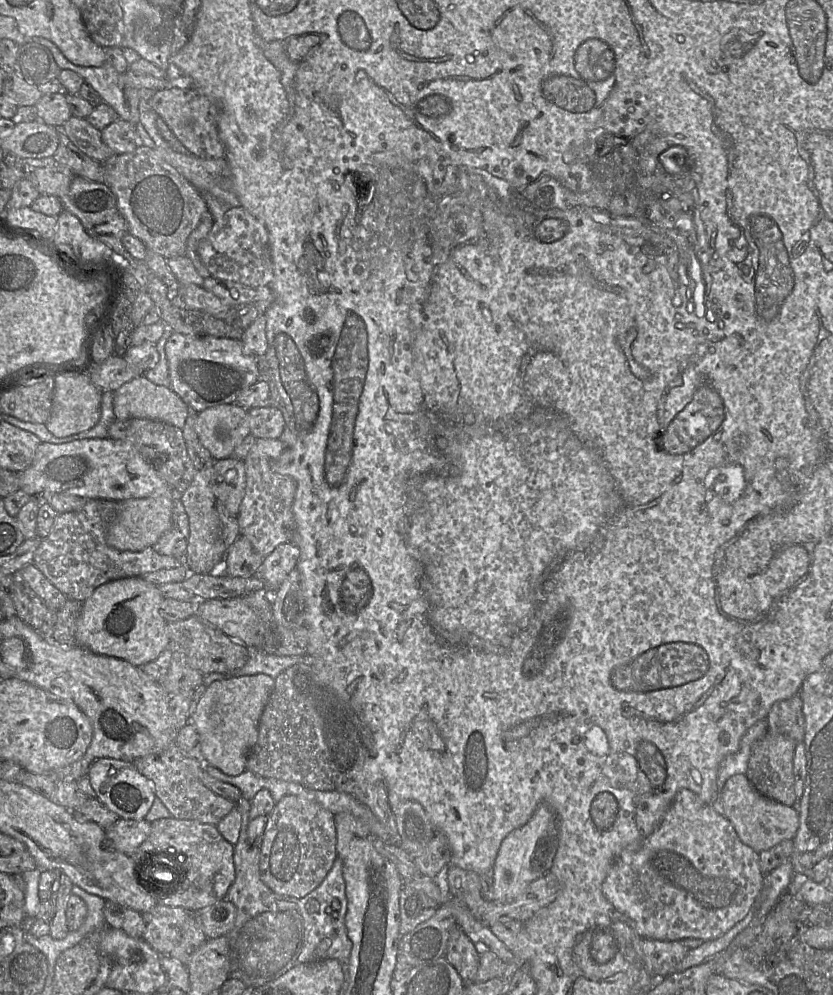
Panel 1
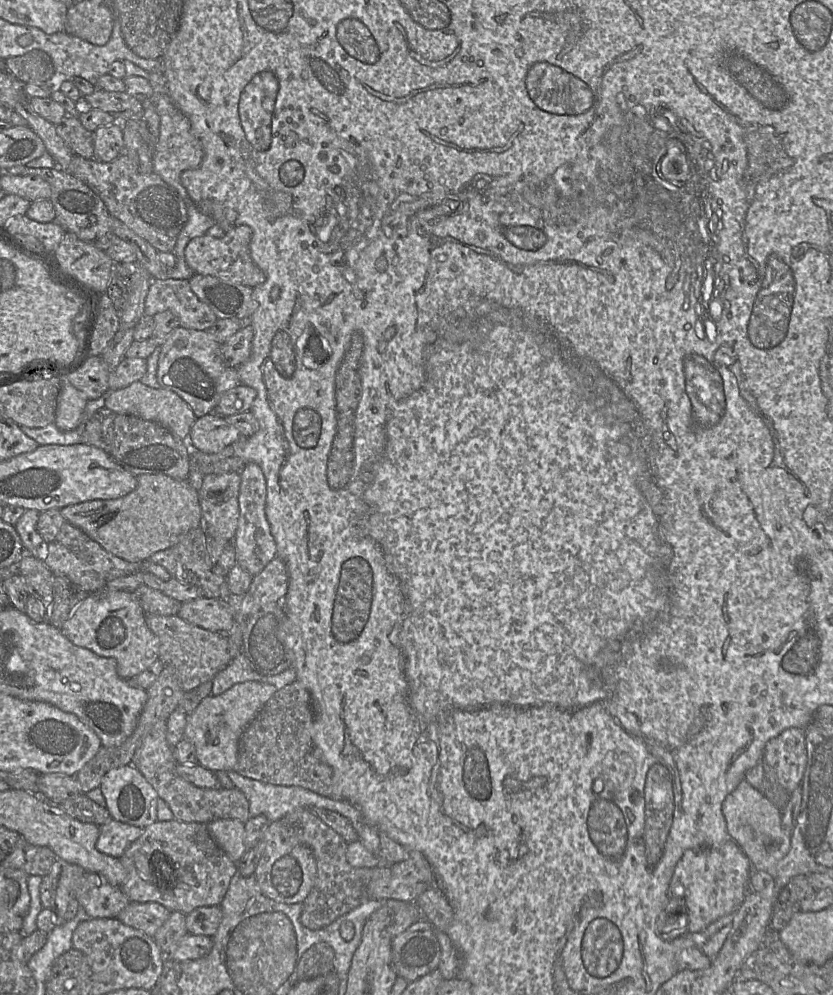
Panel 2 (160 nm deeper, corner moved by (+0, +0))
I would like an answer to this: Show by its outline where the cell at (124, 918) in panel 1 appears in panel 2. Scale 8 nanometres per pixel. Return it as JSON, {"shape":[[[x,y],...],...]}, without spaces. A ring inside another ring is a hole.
{"shape":[[[86,872],[77,891],[77,900],[91,918],[117,918],[130,903],[121,887],[110,884],[98,873]]]}

